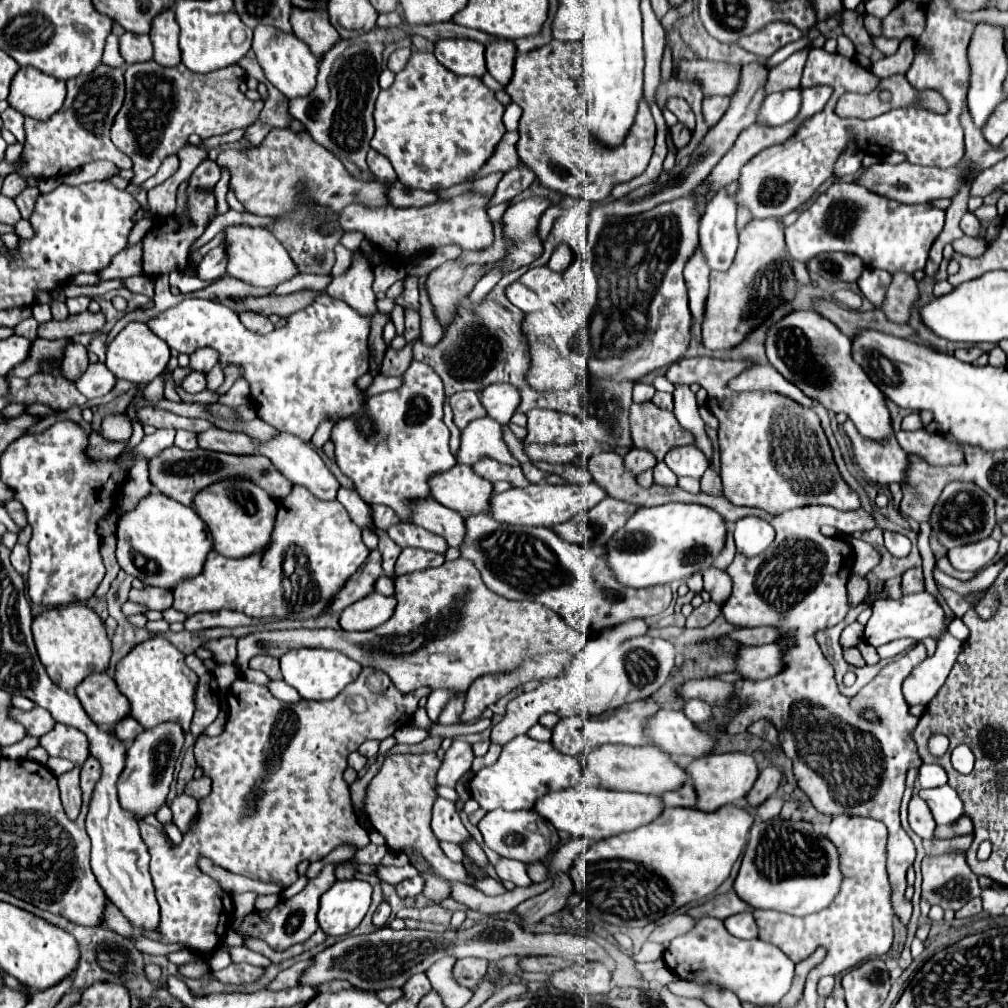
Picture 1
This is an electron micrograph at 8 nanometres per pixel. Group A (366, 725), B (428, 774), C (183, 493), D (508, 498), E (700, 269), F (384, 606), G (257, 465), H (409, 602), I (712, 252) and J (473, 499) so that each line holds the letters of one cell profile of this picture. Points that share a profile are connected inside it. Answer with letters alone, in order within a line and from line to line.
A
B
C G
D
E
F
H
I
J

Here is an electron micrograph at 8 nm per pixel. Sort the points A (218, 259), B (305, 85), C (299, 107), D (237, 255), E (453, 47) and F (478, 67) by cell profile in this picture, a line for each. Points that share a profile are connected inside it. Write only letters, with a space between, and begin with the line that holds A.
A
B
C
D
E F

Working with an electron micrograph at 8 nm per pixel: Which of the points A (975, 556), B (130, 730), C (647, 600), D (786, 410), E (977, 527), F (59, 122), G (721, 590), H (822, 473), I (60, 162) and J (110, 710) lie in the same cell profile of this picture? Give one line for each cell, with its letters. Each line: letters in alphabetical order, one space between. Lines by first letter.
A
B
C
D H
E
F I
G
J

